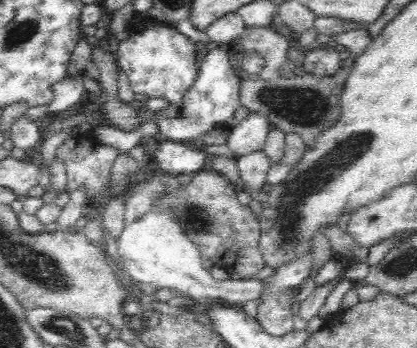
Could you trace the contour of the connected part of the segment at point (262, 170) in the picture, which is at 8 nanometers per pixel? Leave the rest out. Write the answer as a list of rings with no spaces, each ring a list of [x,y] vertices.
[[[259,149],[259,151],[242,155],[235,160],[239,168],[240,180],[243,181],[243,189],[255,191],[265,185],[266,176],[273,165],[265,150]]]

